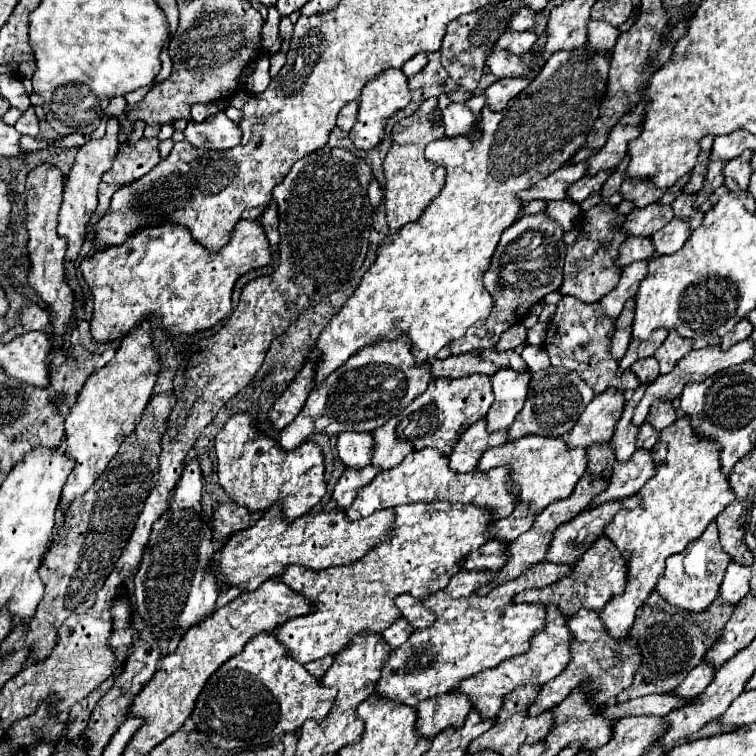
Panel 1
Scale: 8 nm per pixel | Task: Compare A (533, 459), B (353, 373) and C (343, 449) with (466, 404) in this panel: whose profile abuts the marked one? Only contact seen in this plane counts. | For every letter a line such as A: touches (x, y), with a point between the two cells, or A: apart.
A: apart
B: touches (405, 407)
C: touches (372, 448)

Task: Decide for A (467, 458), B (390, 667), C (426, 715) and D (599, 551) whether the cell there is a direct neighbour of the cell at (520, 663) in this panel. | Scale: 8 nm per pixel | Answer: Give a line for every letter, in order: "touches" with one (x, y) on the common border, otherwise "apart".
A: apart
B: touches (506, 658)
C: touches (464, 695)
D: touches (560, 610)

